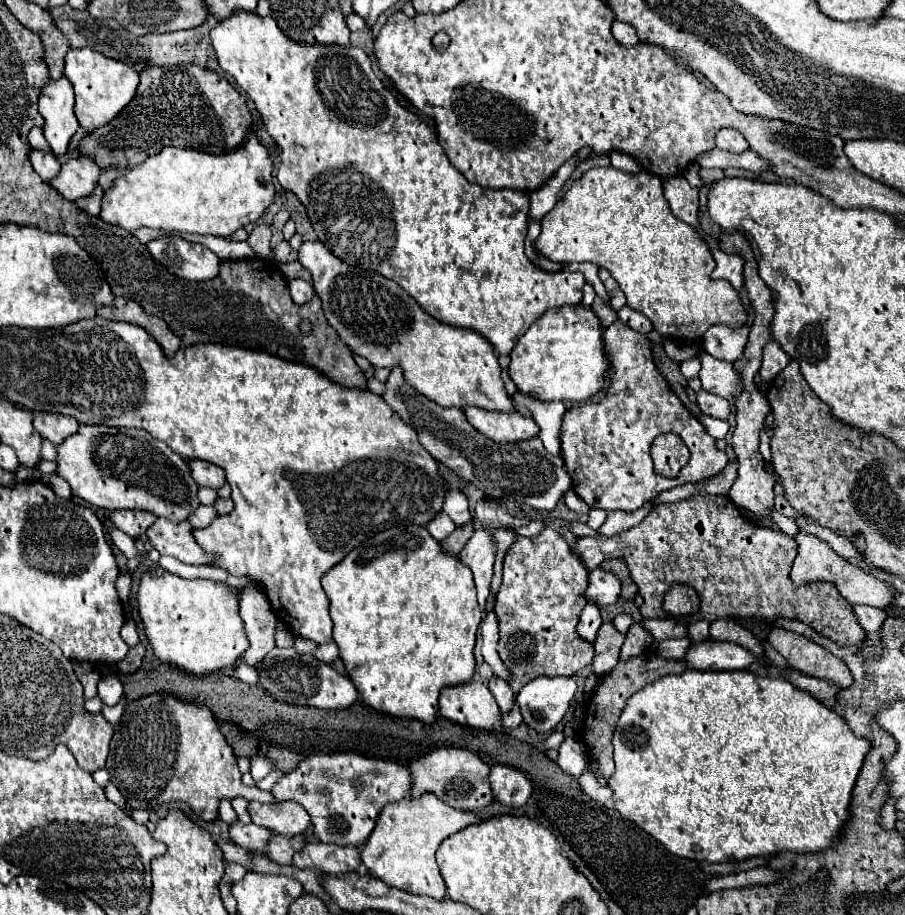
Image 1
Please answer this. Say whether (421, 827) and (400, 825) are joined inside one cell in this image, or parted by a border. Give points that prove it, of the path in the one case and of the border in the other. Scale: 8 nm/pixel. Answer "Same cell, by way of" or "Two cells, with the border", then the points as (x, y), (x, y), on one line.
Same cell, by way of (411, 825)

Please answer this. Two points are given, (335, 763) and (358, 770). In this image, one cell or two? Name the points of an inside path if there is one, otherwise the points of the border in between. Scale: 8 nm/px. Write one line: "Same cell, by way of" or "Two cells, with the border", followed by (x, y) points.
Same cell, by way of (351, 757)

